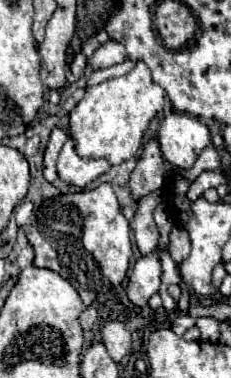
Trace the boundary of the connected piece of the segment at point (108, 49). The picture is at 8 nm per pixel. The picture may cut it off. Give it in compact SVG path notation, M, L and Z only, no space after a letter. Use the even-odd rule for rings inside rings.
M109 40L105 42L103 46L97 48L97 52L89 58L89 64L93 70L99 70L99 68L109 68L109 66L115 66L115 64L121 64L125 60L125 46L115 42L115 40Z

